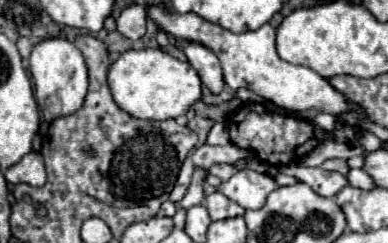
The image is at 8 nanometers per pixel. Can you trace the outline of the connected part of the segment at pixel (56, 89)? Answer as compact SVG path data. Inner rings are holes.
M54 37L36 43L28 63L30 63L28 65L30 75L34 79L34 97L46 121L52 121L62 115L70 115L82 107L88 89L88 69L82 53L68 39Z

